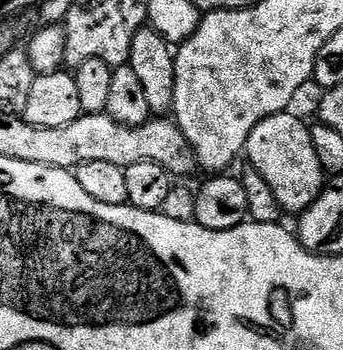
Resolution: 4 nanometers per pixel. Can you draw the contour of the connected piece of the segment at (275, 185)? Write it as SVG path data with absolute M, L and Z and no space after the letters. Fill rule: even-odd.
M294 112L273 114L260 120L260 124L252 128L252 136L248 136L244 154L250 157L255 172L266 181L267 188L284 209L307 210L322 194L324 171L320 156L316 156L314 135L311 127L306 127Z

